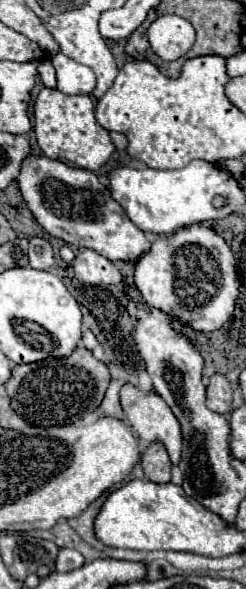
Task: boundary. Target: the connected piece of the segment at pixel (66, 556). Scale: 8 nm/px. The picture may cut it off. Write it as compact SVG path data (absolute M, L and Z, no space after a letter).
M64 548L58 552L58 558L56 558L56 570L58 572L70 572L74 568L80 568L82 564L84 564L84 556L78 550Z

